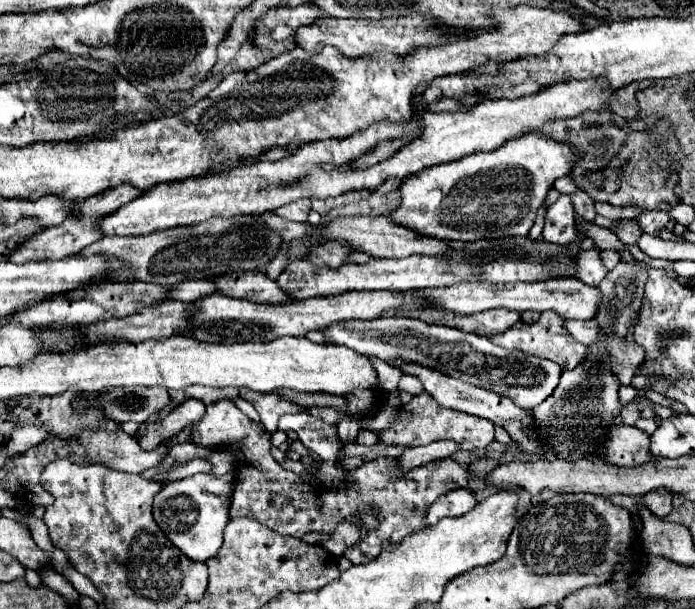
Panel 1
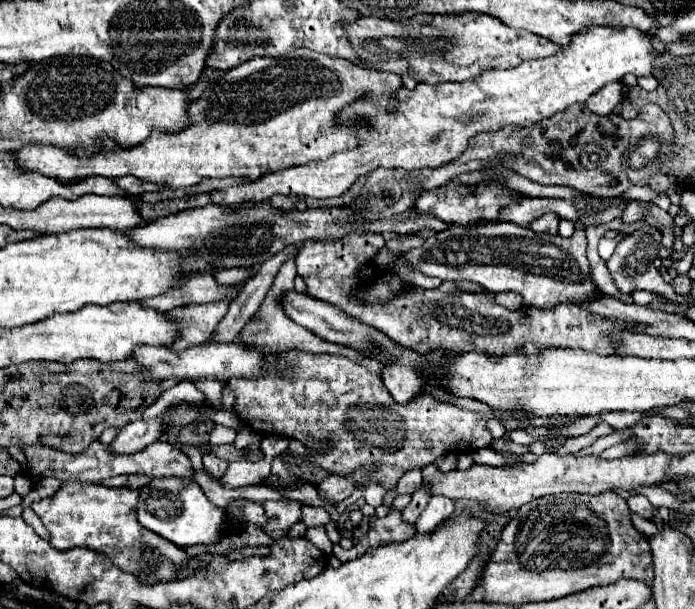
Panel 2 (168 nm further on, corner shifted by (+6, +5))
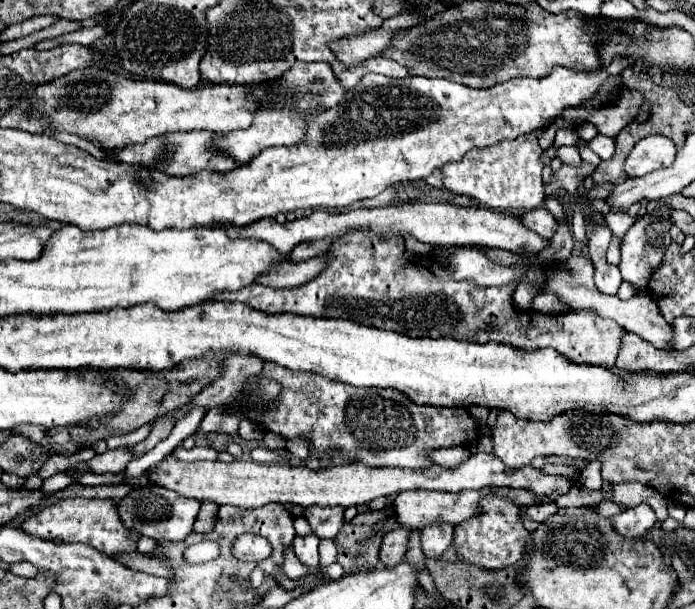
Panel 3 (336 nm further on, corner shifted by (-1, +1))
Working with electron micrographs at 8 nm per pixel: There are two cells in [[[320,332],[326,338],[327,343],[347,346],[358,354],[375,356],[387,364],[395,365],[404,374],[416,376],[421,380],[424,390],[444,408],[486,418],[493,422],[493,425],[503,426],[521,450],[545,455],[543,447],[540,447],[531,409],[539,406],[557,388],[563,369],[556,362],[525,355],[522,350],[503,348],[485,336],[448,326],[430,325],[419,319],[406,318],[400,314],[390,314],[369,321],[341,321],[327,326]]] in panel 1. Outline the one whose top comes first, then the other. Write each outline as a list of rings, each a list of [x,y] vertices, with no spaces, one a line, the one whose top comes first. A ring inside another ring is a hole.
[[[390,314],[369,321],[341,321],[338,324],[327,326],[320,332],[326,338],[327,343],[347,346],[348,349],[355,350],[358,354],[375,356],[387,364],[395,365],[397,361],[422,363],[423,366],[439,370],[442,374],[447,374],[460,382],[467,382],[473,386],[485,388],[485,390],[495,391],[495,394],[510,398],[522,410],[531,411],[548,396],[551,396],[557,388],[563,372],[562,366],[552,360],[525,355],[522,350],[503,348],[485,336],[478,336],[478,334],[448,326],[430,325],[419,321],[419,319],[406,318],[400,314]]]
[[[397,361],[395,364],[404,374],[411,374],[419,378],[424,390],[431,394],[435,401],[444,408],[467,412],[479,418],[493,422],[493,425],[503,426],[514,442],[521,447],[521,450],[545,455],[543,447],[540,447],[538,433],[535,430],[531,411],[518,408],[510,398],[495,394],[495,391],[485,390],[485,388],[473,386],[467,382],[460,382],[447,374],[442,374],[439,370],[433,370],[430,367],[423,366],[422,363],[408,363]]]

